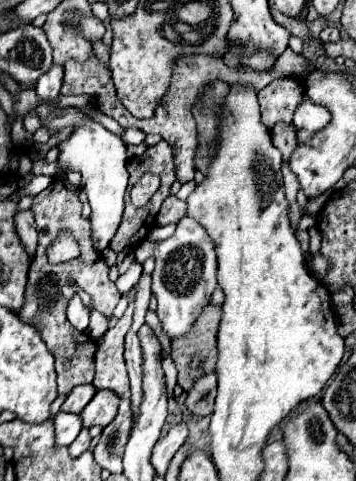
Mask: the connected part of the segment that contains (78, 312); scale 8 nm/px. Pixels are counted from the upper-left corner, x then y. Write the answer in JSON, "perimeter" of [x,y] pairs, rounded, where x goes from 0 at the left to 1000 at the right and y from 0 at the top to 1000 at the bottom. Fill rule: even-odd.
{"perimeter":[[[216,611],[194,626],[185,653],[194,669],[211,684],[239,690],[253,667],[253,647]]]}

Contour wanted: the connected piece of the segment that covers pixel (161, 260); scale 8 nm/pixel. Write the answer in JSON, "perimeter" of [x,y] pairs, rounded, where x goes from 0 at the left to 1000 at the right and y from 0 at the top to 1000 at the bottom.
{"perimeter":[[[520,449],[480,495],[435,507],[407,499],[379,520],[379,532],[390,545],[407,545],[413,532],[435,536],[424,611],[441,620],[441,657],[475,703],[514,699],[542,678],[565,644],[587,632],[587,620],[610,599],[604,511],[593,495],[565,474],[565,466]]]}

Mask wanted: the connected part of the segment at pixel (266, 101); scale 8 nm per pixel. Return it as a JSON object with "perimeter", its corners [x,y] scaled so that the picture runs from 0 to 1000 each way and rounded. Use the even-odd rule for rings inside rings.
{"perimeter":[[[817,162],[772,166],[728,191],[733,249],[744,262],[772,262],[778,254],[817,258],[823,233],[851,204],[857,183]]]}

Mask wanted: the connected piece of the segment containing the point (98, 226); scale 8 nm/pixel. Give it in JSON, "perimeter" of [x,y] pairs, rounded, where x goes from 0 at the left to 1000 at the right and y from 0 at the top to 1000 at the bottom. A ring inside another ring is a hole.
{"perimeter":[[[149,133],[143,137],[143,150],[126,150],[110,166],[104,166],[104,200],[110,200],[110,216],[104,225],[93,225],[93,233],[104,233],[121,249],[121,262],[132,262],[143,270],[143,283],[188,262],[188,258],[205,258],[216,270],[199,279],[194,291],[171,295],[166,299],[166,349],[183,358],[188,349],[205,349],[205,353],[222,353],[228,366],[233,366],[233,378],[228,378],[228,391],[244,399],[250,407],[250,424],[256,424],[256,495],[261,495],[261,507],[278,524],[289,524],[312,495],[323,491],[334,466],[340,466],[340,449],[346,449],[346,403],[351,403],[351,391],[357,391],[357,320],[351,320],[351,299],[334,283],[312,279],[306,270],[295,270],[284,258],[261,254],[256,245],[244,245],[228,229],[216,225],[149,225],[138,220],[138,208],[160,204],[166,200],[166,183],[177,175],[177,137],[166,133]]]}

